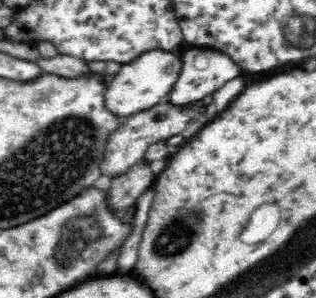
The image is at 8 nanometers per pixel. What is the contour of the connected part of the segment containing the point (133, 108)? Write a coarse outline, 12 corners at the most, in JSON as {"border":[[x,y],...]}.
{"border":[[153,49],[122,64],[106,87],[123,119],[163,102],[183,56]]}

